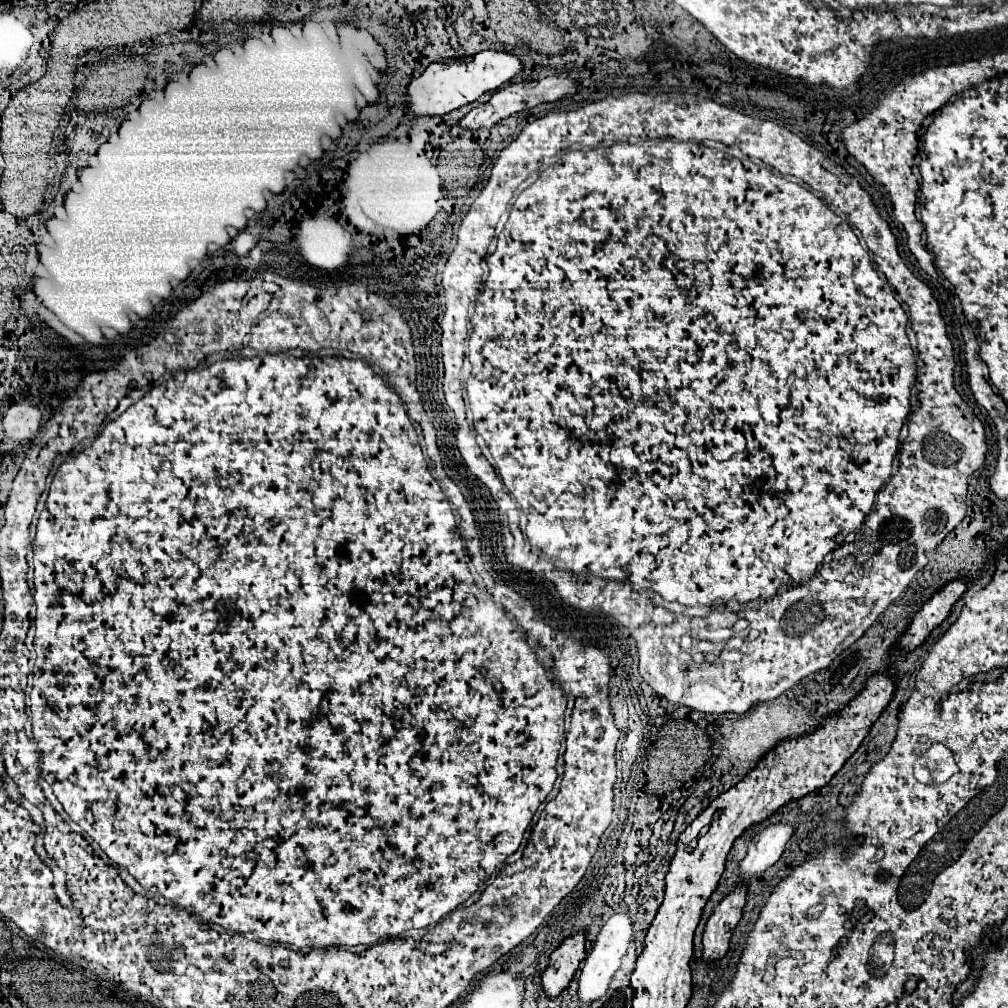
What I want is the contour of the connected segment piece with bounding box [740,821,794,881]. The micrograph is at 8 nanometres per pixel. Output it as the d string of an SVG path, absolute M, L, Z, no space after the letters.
M776 823L764 827L748 845L748 853L740 863L740 875L742 881L746 881L750 875L764 873L768 867L772 867L784 853L784 847L788 839L792 837L794 827L790 823Z

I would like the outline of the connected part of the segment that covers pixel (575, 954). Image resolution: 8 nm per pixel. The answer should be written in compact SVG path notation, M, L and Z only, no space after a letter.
M580 931L564 939L564 943L550 955L550 963L542 975L542 985L548 997L558 997L568 987L574 973L578 971L580 961L586 957L584 943L586 935Z

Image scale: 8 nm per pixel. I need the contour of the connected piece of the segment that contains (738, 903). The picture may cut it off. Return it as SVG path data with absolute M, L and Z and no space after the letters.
M738 885L732 893L728 893L716 907L714 913L710 915L706 927L704 927L704 961L716 961L726 955L728 951L728 941L730 935L736 927L736 923L742 917L742 909L746 903L746 885Z

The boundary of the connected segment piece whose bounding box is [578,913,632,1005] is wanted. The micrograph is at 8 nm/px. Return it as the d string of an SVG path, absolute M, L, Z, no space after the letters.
M618 913L618 915L610 917L610 919L606 921L606 925L600 929L598 939L596 939L592 951L588 953L586 963L584 963L584 967L582 967L582 973L580 973L578 995L580 995L580 1001L582 1001L584 1005L590 1005L592 1001L600 999L600 997L608 991L610 979L612 979L614 973L620 969L620 959L626 955L630 937L632 937L632 923L630 923L630 917L628 917L626 913Z

